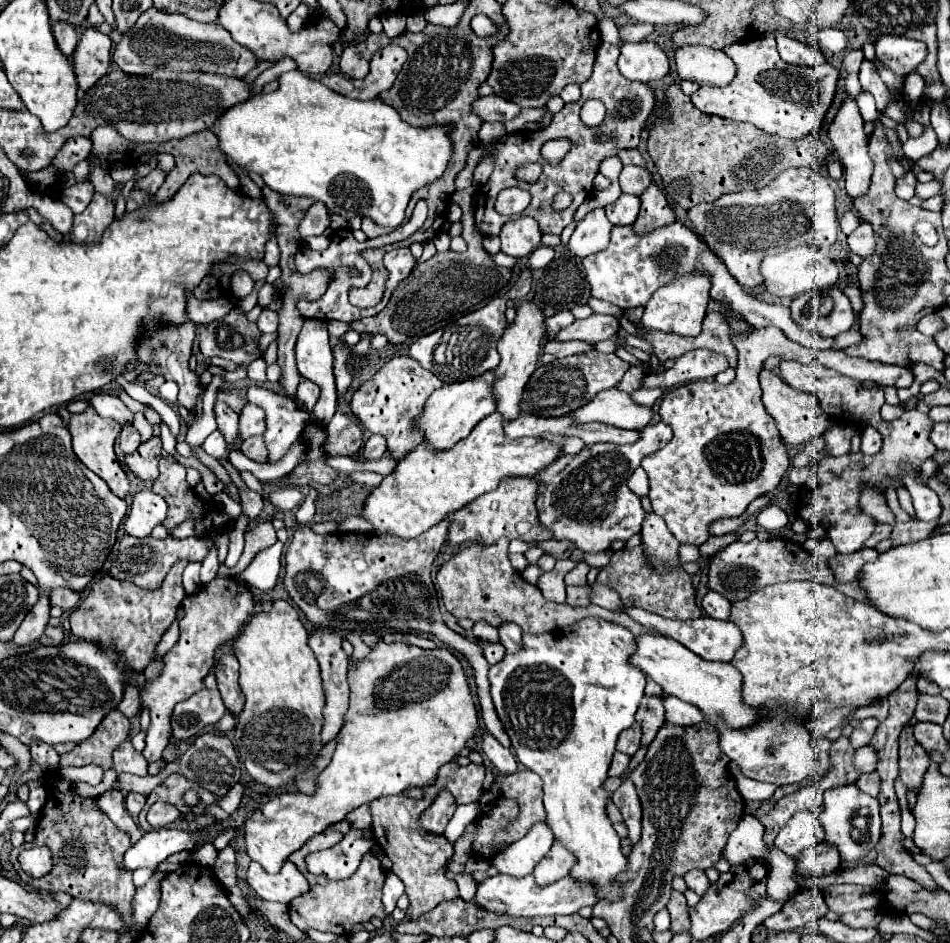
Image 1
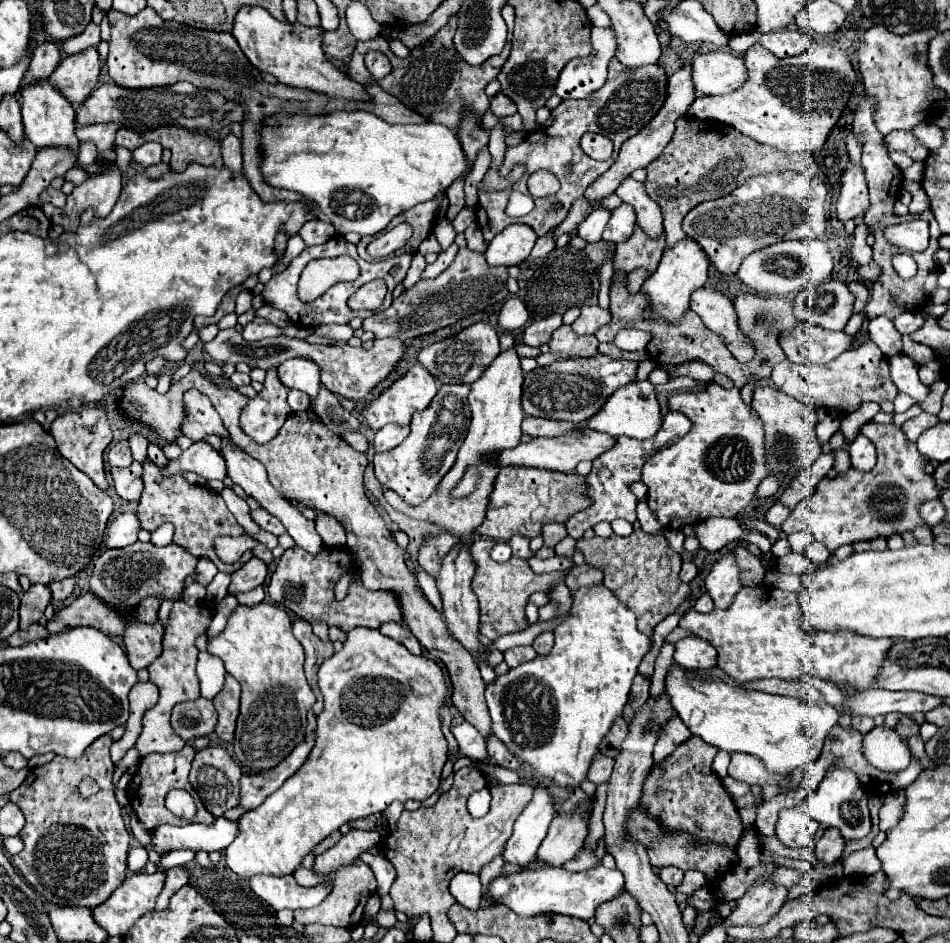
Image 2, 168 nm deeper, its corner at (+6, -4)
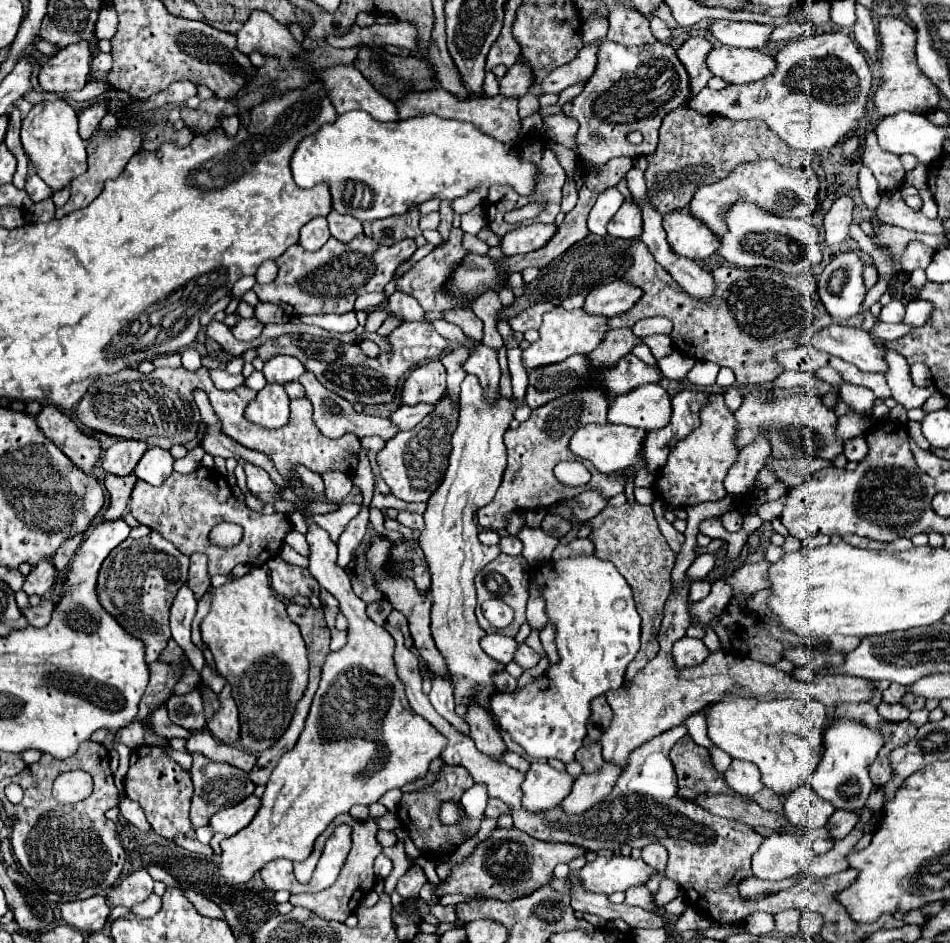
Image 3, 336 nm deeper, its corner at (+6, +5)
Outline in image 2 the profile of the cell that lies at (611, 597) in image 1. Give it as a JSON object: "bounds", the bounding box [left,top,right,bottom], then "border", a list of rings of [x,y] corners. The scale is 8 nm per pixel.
{"bounds":[565,565,603,593],"border":[[[583,565],[583,567],[573,567],[565,579],[565,585],[569,587],[571,593],[577,591],[577,587],[595,587],[595,585],[603,585],[603,573],[599,573],[599,569]]]}

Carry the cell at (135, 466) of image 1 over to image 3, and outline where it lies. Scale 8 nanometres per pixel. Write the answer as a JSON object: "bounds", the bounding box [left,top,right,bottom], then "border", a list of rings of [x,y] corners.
{"bounds":[103,474,137,520],"border":[[[107,474],[103,484],[109,492],[109,506],[105,510],[105,516],[103,520],[115,520],[115,518],[121,518],[127,504],[129,504],[129,496],[133,492],[133,486],[135,486],[137,478],[135,474],[129,474],[129,476],[111,476]]]}

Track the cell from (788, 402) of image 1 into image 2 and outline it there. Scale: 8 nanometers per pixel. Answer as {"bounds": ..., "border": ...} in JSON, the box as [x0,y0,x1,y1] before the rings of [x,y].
{"bounds":[751,387,821,485],"border":[[[757,387],[753,391],[751,407],[757,411],[757,415],[765,423],[765,449],[767,449],[769,473],[773,475],[773,473],[781,471],[783,473],[781,485],[787,485],[789,469],[795,467],[795,469],[803,471],[821,455],[821,445],[817,443],[817,435],[815,435],[815,427],[817,427],[815,409],[793,397],[783,395],[775,387]]]}

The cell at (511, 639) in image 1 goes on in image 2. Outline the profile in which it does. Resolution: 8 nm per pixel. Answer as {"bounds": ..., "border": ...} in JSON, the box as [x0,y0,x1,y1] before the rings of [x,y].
{"bounds":[505,645,537,667],"border":[[[531,645],[511,647],[511,649],[505,651],[505,661],[507,661],[509,667],[517,667],[517,665],[521,665],[521,663],[525,663],[525,661],[535,659],[535,657],[537,657],[537,653],[535,653],[535,649],[533,649]]]}

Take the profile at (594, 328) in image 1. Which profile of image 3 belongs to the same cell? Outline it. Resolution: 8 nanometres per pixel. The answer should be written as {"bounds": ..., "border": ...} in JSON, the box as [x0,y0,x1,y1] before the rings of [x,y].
{"bounds":[583,280,641,316],"border":[[[615,280],[611,284],[605,284],[597,290],[593,290],[583,310],[593,314],[605,314],[605,316],[619,316],[629,312],[641,298],[641,288],[635,284],[629,284],[627,280]]]}

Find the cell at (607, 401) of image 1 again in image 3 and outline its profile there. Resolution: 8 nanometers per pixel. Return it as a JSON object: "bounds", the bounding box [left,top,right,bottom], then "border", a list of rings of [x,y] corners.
{"bounds":[607,384,671,430],"border":[[[643,384],[617,396],[607,412],[611,424],[637,426],[643,430],[665,428],[671,420],[671,398],[659,384]]]}

